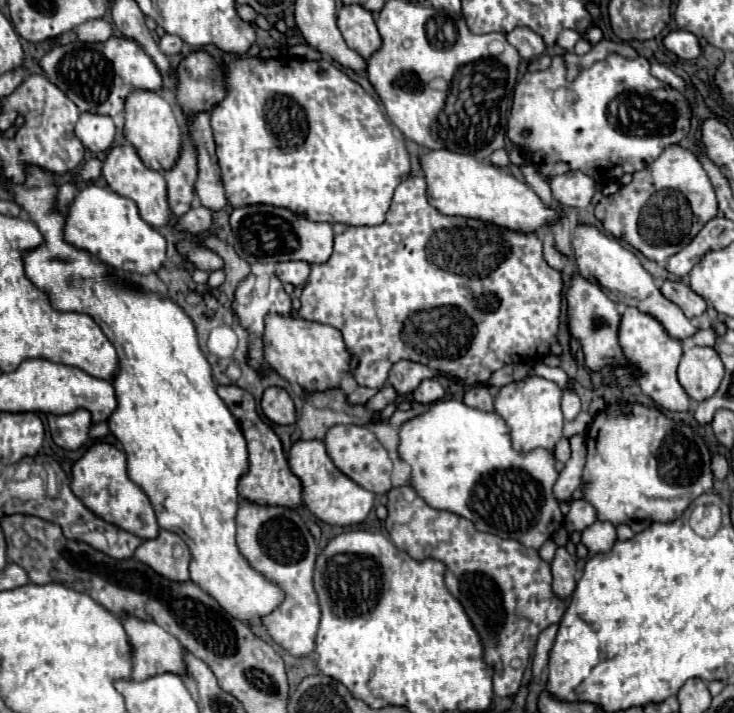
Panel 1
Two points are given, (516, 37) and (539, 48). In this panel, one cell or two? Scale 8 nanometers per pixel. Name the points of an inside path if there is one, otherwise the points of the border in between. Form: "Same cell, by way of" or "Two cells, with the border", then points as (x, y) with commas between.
Same cell, by way of (532, 37)

